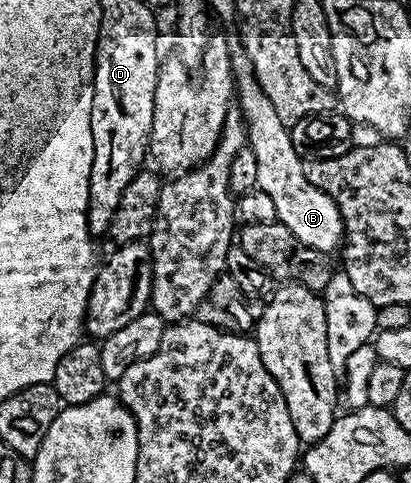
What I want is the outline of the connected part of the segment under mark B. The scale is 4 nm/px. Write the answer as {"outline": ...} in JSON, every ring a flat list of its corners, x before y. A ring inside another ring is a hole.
{"outline":[[232,37,228,40,228,49,231,51,231,65,234,78,234,89,236,92,236,103,241,111,246,126,246,141,248,148,254,151,254,157,257,160,258,185,266,195,274,202,277,222,284,224,296,238,300,239,304,245,312,247,321,252,331,254,343,244,344,238,344,220,341,219,341,213,337,205,324,191,314,187,306,177,305,162,302,157,294,150,292,134,289,126,284,125,274,110,269,96,258,83,256,76,253,75,252,60,246,55,244,47,239,38]]}

